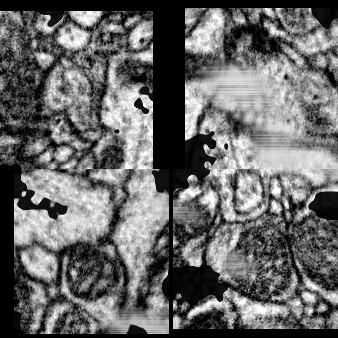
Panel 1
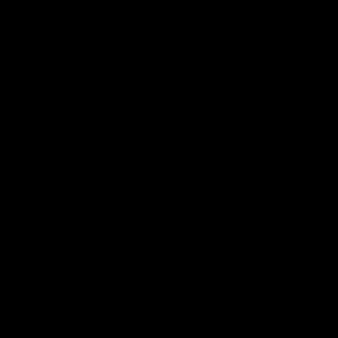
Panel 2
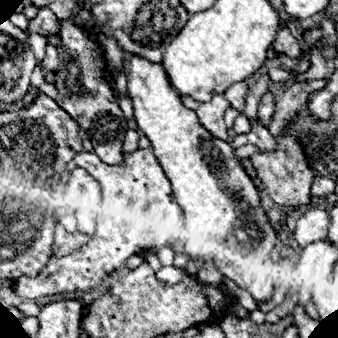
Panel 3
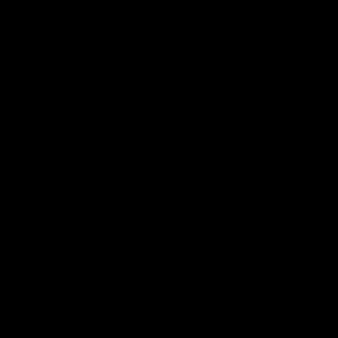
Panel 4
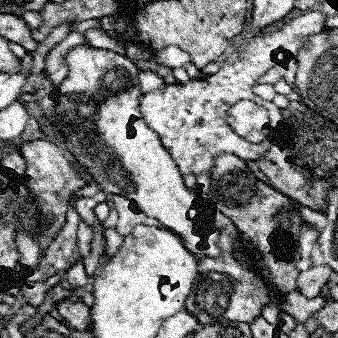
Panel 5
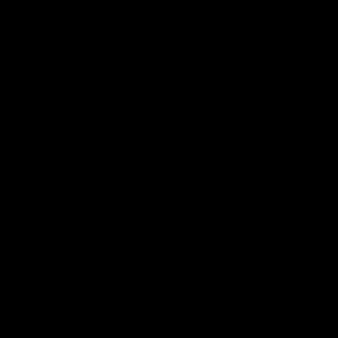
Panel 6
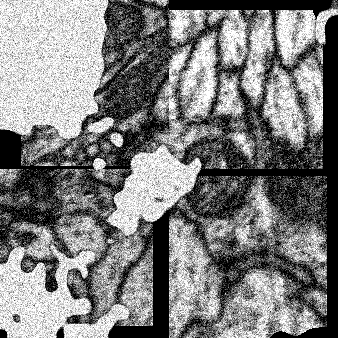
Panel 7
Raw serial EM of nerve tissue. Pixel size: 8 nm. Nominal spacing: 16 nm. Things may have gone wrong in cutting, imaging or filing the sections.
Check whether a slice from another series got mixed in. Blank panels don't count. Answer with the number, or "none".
7

